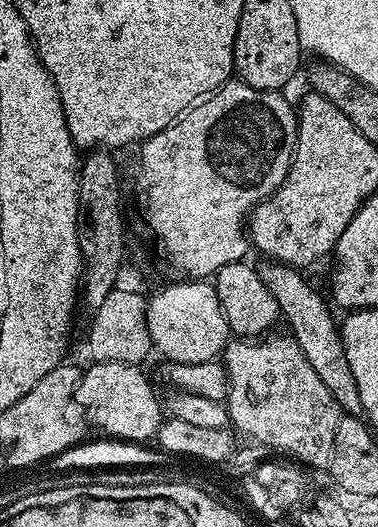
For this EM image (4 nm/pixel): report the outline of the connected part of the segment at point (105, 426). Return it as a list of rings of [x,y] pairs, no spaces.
[[[120,363],[89,364],[87,371],[81,372],[76,403],[90,410],[90,419],[107,436],[115,440],[129,440],[131,443],[145,444],[157,436],[164,422],[164,407],[158,404],[158,395],[138,365]]]

